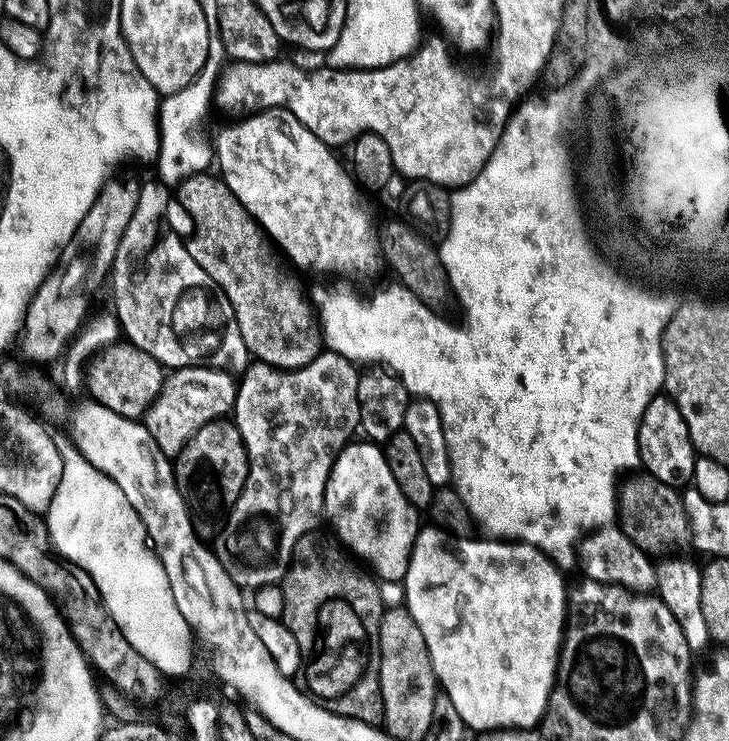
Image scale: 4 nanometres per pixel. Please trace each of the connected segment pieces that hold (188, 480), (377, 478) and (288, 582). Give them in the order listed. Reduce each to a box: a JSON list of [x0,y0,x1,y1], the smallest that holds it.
[[174,418,248,521],[323,442,418,582],[282,556,386,724]]

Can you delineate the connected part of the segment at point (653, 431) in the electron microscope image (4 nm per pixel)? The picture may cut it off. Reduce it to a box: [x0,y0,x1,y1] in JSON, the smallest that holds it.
[638,394,698,490]

